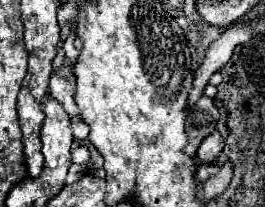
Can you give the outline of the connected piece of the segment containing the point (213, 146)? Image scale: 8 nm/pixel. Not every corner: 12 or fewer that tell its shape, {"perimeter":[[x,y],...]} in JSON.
{"perimeter":[[214,132],[200,144],[196,156],[202,164],[214,164],[224,140]]}

